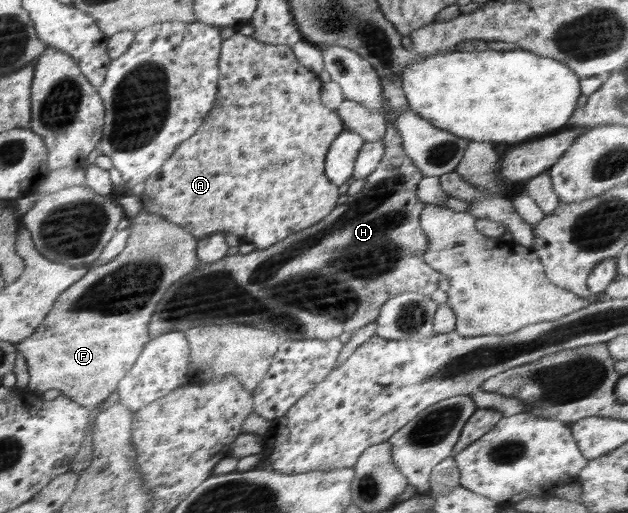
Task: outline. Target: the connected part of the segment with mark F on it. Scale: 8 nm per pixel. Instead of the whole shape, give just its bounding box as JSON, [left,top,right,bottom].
[16,208,200,409]

